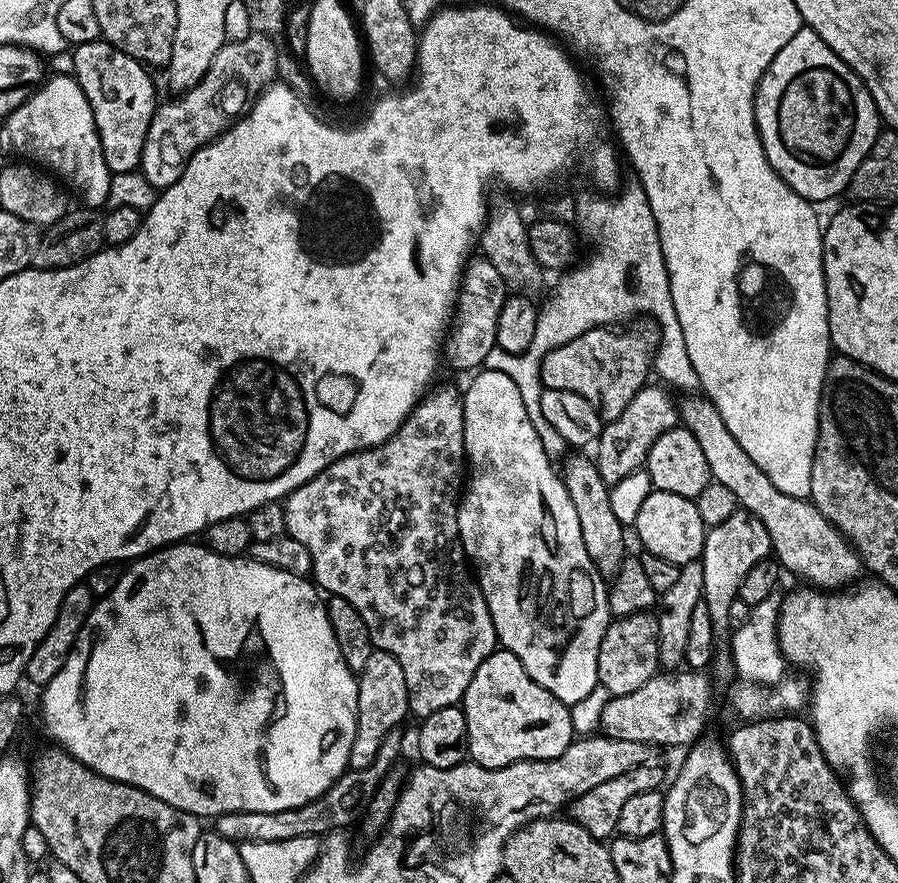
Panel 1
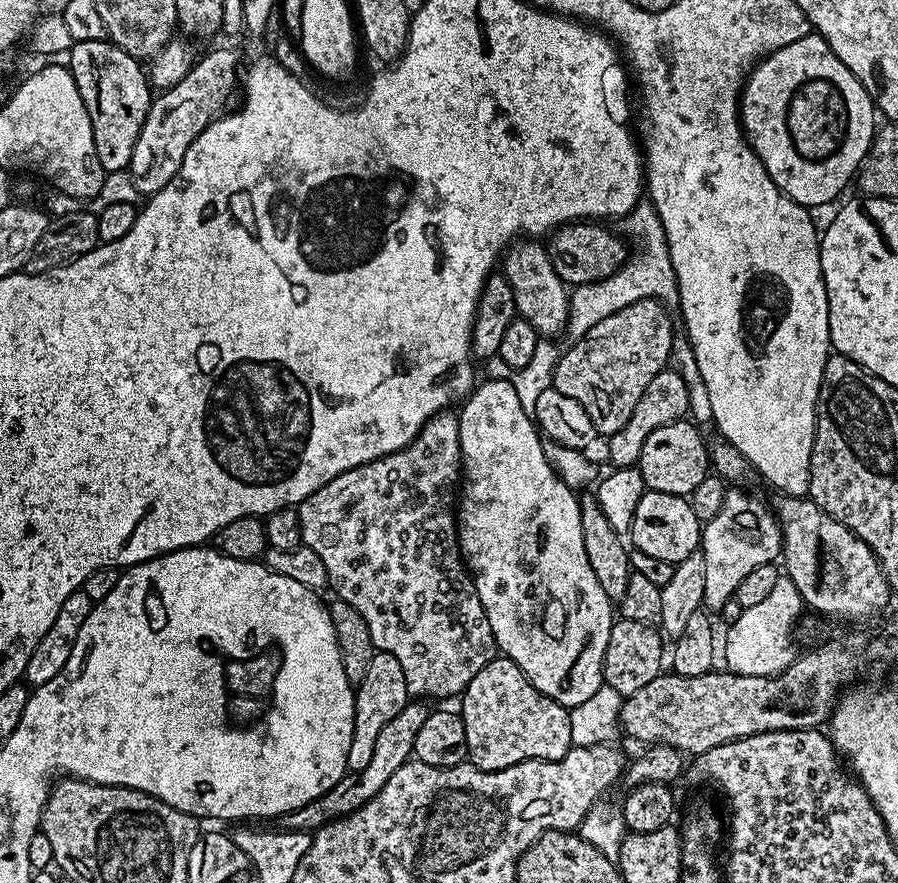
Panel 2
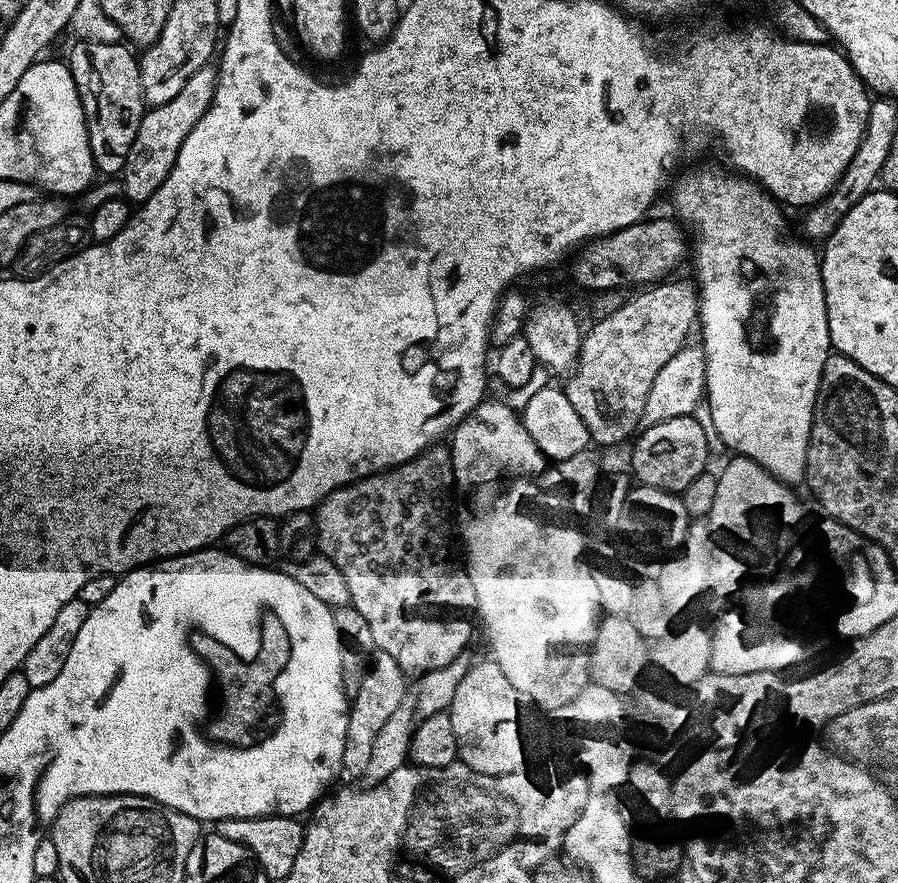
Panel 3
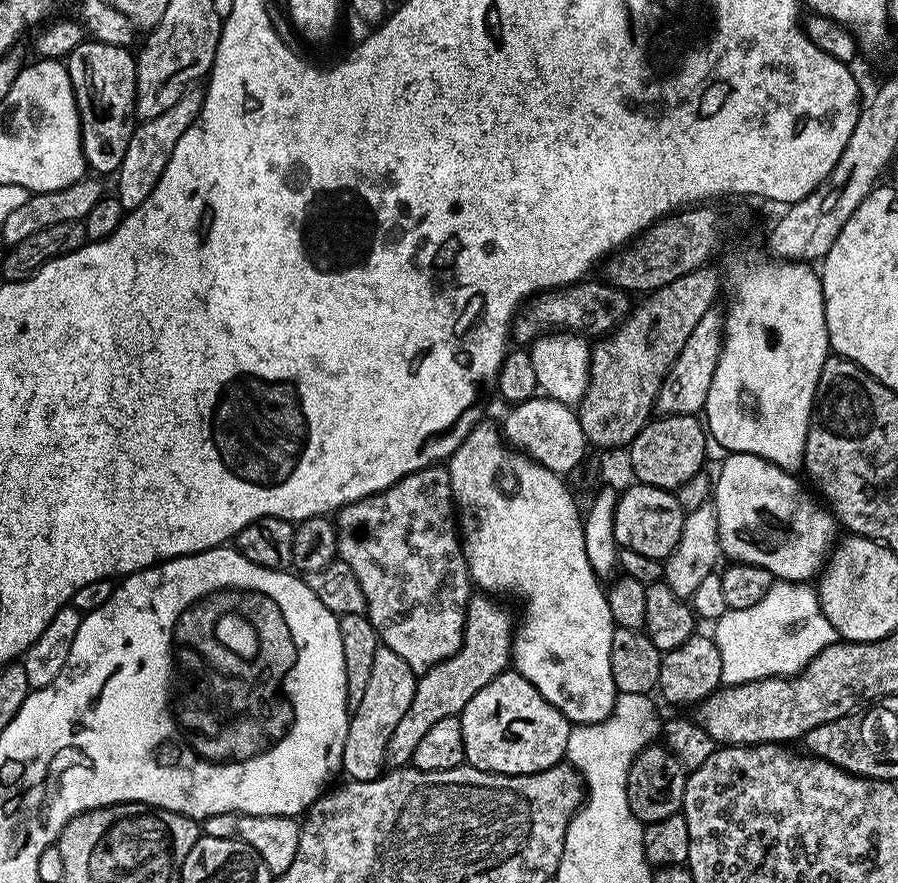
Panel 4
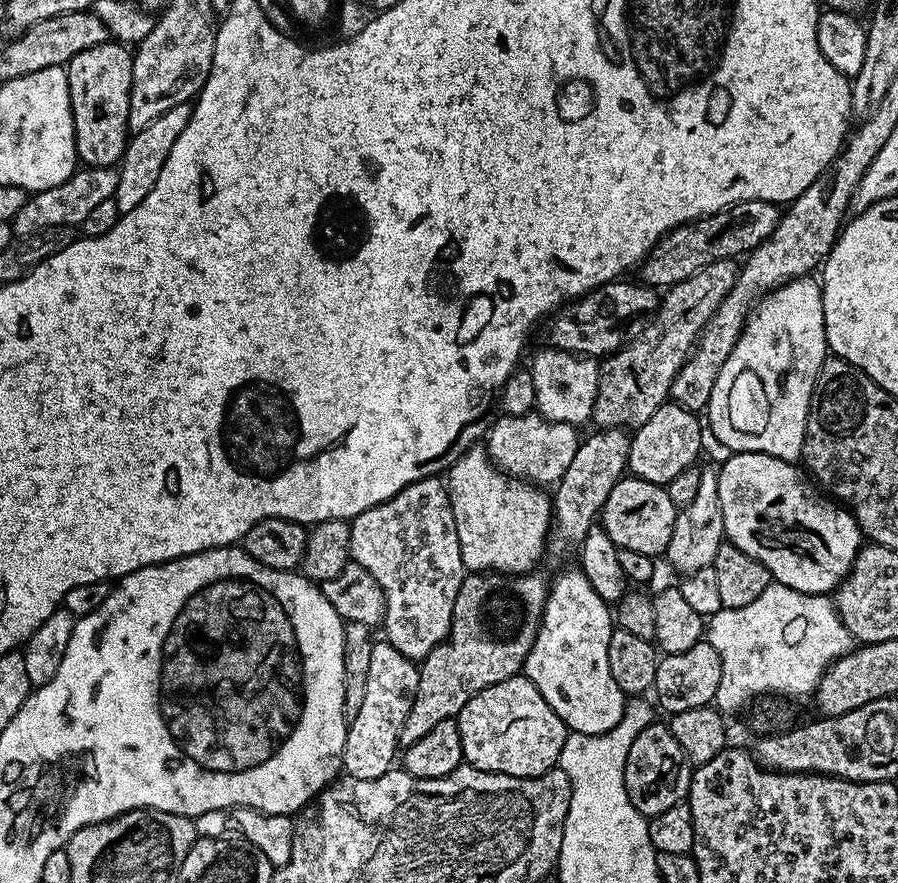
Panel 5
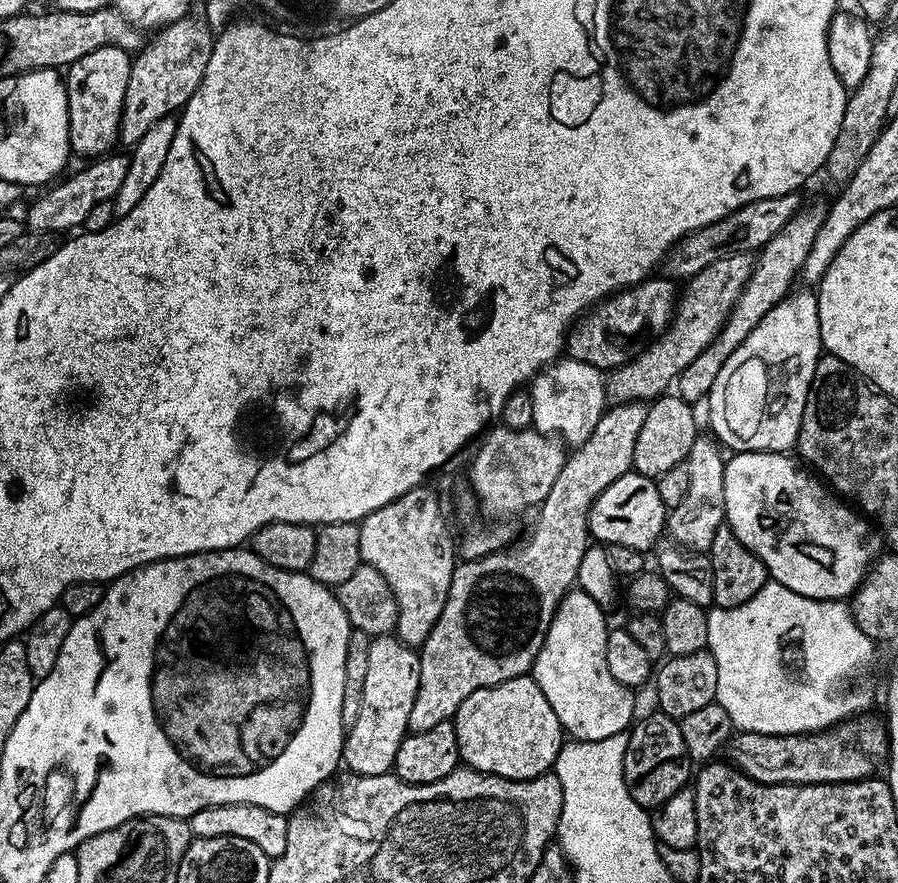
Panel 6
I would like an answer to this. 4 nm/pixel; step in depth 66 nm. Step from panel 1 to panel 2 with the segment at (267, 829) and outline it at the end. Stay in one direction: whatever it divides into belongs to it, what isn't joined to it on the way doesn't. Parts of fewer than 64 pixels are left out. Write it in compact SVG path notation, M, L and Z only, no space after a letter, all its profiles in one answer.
M410 702L401 712L394 714L390 722L386 722L385 728L381 730L374 745L374 755L370 757L370 763L366 765L366 770L361 772L348 772L329 792L322 794L314 802L306 802L306 806L298 806L298 810L290 810L279 817L278 824L285 832L317 832L322 826L326 826L331 820L337 820L343 816L350 815L354 810L366 806L370 798L390 782L394 770L402 766L408 760L413 759L412 747L414 738L418 738L418 730L422 727L422 722L426 722L430 708L424 702Z

